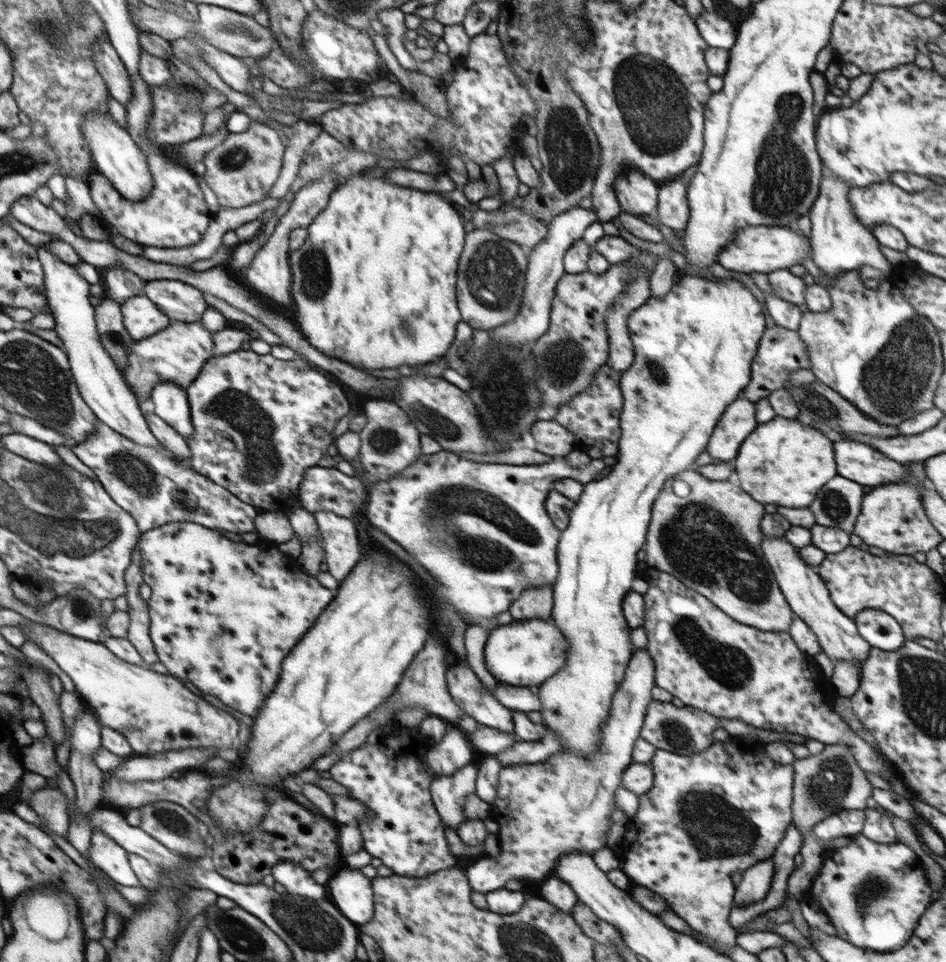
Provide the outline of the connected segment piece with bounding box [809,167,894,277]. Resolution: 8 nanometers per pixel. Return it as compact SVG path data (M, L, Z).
M824 167L820 181L819 195L816 197L811 210L811 258L816 266L829 277L842 276L845 272L860 269L868 264L877 268L884 276L890 277L894 266L882 255L880 244L869 229L862 223L852 210L848 200L848 191L852 188L848 183L832 176Z

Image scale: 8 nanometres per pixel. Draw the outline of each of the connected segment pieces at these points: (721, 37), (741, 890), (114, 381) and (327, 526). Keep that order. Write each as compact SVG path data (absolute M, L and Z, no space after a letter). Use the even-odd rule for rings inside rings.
M702 8L702 13L698 15L695 24L708 47L722 48L728 52L734 47L736 34L738 34L736 28L732 22L716 12L707 12L705 8Z
M773 857L762 860L742 872L742 880L735 886L736 892L733 896L735 904L748 904L761 901L771 889L771 882L775 875L775 864Z
M39 244L38 258L46 272L44 286L46 286L52 316L55 318L54 329L62 340L66 352L69 352L73 375L76 377L85 403L93 409L98 420L109 425L116 432L122 433L122 436L129 437L138 444L166 449L149 428L137 395L129 387L113 357L106 352L101 340L98 340L98 332L96 332L96 324L94 324L94 308L88 300L88 294L90 294L88 281L85 281L85 278L81 276L80 272L77 272L73 265L56 258L47 248L47 244Z
M320 510L313 516L324 540L321 546L325 551L328 572L340 583L360 562L361 547L356 523L326 510Z

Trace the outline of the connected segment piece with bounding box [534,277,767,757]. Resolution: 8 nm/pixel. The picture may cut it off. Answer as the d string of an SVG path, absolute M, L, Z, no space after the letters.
M681 277L678 282L670 289L668 294L663 297L650 297L640 308L634 310L629 316L630 338L632 339L635 357L634 362L628 370L621 373L620 388L623 394L623 409L620 415L621 437L619 440L618 462L612 465L612 471L602 478L602 480L592 481L584 485L580 498L575 503L574 509L570 512L569 524L561 531L559 546L556 552L559 573L553 585L553 610L551 618L554 625L565 636L567 640L567 660L565 665L553 674L549 679L535 686L534 689L541 702L540 714L543 716L543 727L549 727L549 730L561 740L562 750L568 750L570 753L578 753L580 757L590 757L598 753L602 727L609 719L612 696L618 690L619 684L624 680L625 670L629 660L633 655L631 643L631 628L624 620L622 614L622 601L624 597L632 591L632 580L638 575L636 570L638 565L637 554L642 546L646 543L646 535L649 529L652 508L658 494L666 486L666 481L679 472L694 467L694 461L707 447L709 438L714 432L714 427L721 419L726 407L734 402L743 392L744 387L751 379L751 364L759 347L760 339L764 334L766 327L766 316L762 311L762 305L756 297L752 295L742 282L736 279L722 279L716 282L715 279L704 279L701 277Z

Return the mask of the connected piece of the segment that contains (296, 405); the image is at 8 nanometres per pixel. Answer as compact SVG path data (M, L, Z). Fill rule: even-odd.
M238 349L236 352L230 354L223 354L222 356L212 356L201 368L199 375L192 381L192 384L186 388L189 407L191 410L191 421L194 425L194 432L187 436L186 442L191 450L191 457L189 464L201 476L206 476L208 480L212 480L215 484L222 486L231 494L234 494L238 499L245 504L254 506L258 512L284 514L289 513L293 507L294 499L297 498L299 492L300 481L304 477L305 470L308 467L317 464L320 458L326 456L327 448L334 443L335 436L333 435L334 427L337 422L344 418L350 411L350 401L346 398L341 385L338 385L332 379L328 379L323 373L320 373L314 367L306 365L300 357L289 361L278 360L270 353L266 355L258 355L251 350ZM314 428L322 428L326 434L324 436L317 436L312 430Z

